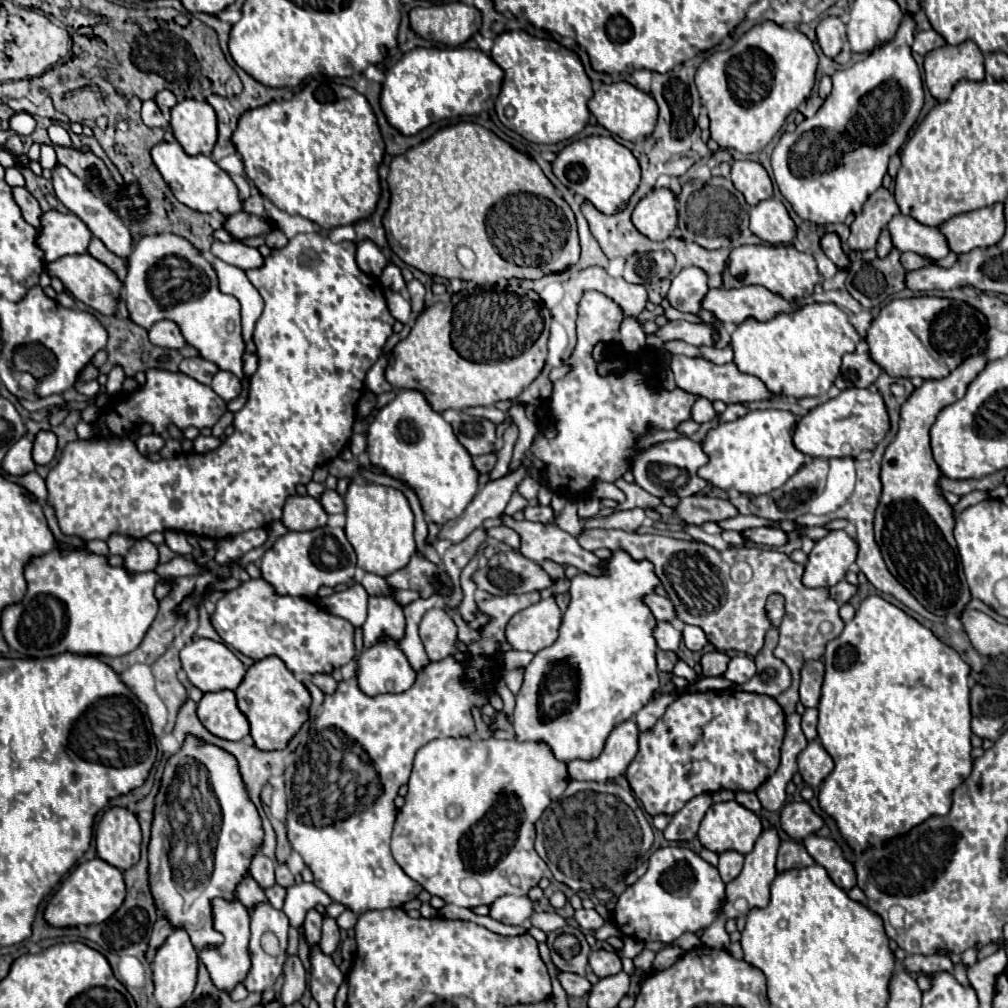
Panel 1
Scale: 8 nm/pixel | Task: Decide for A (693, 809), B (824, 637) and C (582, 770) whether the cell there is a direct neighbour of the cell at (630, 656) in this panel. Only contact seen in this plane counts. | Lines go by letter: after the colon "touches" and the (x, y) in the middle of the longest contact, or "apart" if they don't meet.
A: apart
B: touches (641, 560)
C: touches (603, 746)

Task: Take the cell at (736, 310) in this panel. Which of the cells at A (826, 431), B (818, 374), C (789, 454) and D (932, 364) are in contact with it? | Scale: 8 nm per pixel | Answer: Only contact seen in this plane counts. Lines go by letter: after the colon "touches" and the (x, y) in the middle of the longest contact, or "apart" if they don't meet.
A: apart
B: touches (766, 320)
C: apart
D: apart

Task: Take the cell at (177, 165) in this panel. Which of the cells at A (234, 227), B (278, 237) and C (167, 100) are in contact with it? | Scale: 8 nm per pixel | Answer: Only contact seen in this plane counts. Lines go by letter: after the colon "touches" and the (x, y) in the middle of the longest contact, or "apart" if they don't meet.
A: touches (234, 213)
B: apart
C: apart

